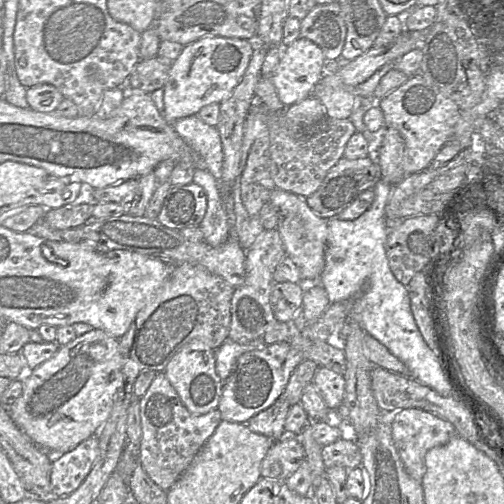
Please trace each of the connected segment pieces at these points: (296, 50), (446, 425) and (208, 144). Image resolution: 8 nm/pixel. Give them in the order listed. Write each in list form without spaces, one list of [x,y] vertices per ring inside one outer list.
[[[300,37],[282,48],[279,64],[270,80],[285,108],[312,95],[315,85],[324,76],[326,62],[321,48],[307,38]]]
[[[409,408],[395,412],[391,416],[392,438],[405,471],[414,480],[421,483],[425,474],[425,455],[436,446],[449,442],[457,432],[448,421],[421,409]]]
[[[196,115],[179,119],[172,124],[172,127],[188,148],[201,160],[201,167],[211,173],[220,183],[223,152],[217,129],[205,124]]]

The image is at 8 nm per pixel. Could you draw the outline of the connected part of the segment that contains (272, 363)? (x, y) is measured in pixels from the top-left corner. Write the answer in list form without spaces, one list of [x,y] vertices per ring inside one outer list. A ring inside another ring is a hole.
[[[288,342],[262,344],[244,352],[234,362],[222,385],[218,404],[224,421],[246,423],[251,417],[269,408],[279,397],[296,367],[304,361],[303,351]]]

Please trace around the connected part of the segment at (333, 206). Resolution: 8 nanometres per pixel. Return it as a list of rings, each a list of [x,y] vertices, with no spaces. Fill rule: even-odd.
[[[371,157],[356,160],[341,158],[329,170],[319,188],[306,198],[306,202],[317,215],[330,219],[345,210],[362,192],[373,189],[380,179],[381,168]]]

